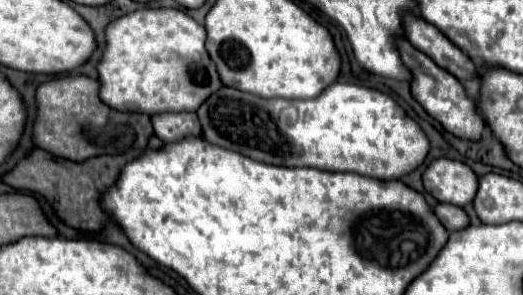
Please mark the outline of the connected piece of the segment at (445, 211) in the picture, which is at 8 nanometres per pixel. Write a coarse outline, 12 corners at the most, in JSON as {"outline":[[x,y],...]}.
{"outline":[[438,204],[436,216],[448,232],[470,224],[460,206]]}

